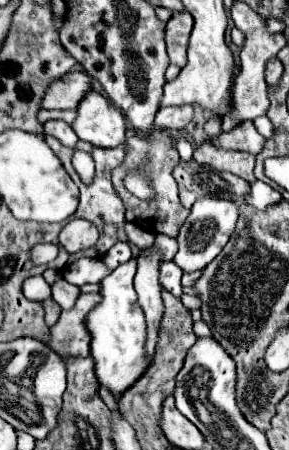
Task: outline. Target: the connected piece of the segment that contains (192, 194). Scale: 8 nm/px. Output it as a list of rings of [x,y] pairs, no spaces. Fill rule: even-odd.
[[[194,158],[174,168],[174,180],[178,182],[180,202],[184,208],[192,208],[192,204],[202,196],[222,196],[242,202],[250,184],[234,174],[218,172],[206,164],[198,164]]]

